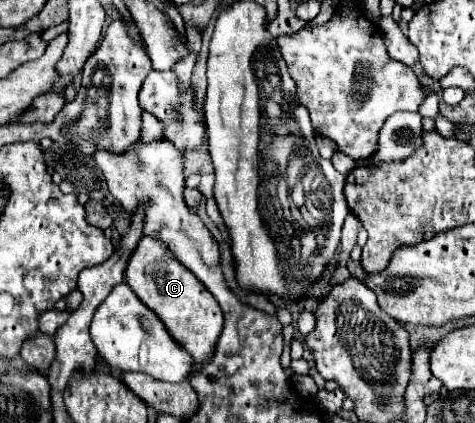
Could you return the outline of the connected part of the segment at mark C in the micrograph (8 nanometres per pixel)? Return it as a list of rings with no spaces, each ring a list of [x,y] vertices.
[[[143,237],[137,249],[131,253],[129,265],[125,269],[125,281],[137,293],[137,297],[153,309],[177,343],[181,343],[195,359],[195,369],[199,369],[213,355],[215,343],[223,329],[223,313],[215,297],[197,281],[197,277],[177,261],[167,245],[157,237]]]

